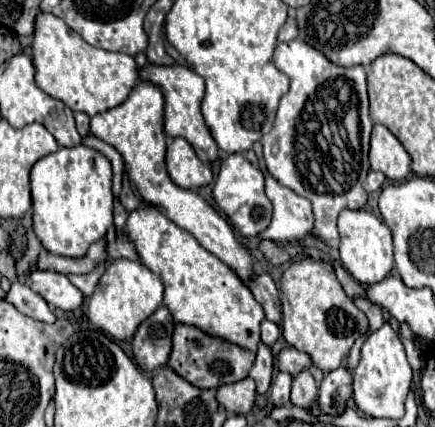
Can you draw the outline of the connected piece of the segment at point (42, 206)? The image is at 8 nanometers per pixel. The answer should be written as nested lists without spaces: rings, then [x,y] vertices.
[[[85,145],[59,147],[33,165],[33,229],[47,251],[63,257],[83,257],[89,245],[107,233],[113,225],[111,177],[109,159]]]

